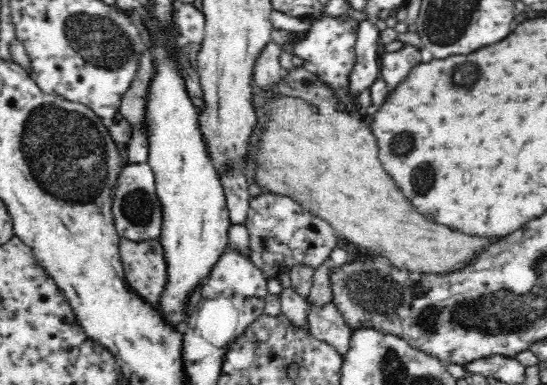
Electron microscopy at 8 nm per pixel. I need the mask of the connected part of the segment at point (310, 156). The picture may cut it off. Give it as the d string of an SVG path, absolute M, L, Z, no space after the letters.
M274 98L265 107L270 111L270 123L260 141L256 182L260 181L258 184L274 194L293 199L311 215L320 216L337 230L338 235L344 235L350 247L358 245L362 252L368 251L386 258L387 262L402 271L448 277L474 267L477 259L490 246L507 237L468 235L422 215L412 201L406 199L390 172L386 171L381 160L380 139L373 132L372 124L368 127L364 121L338 111L329 115L313 114L300 98Z

